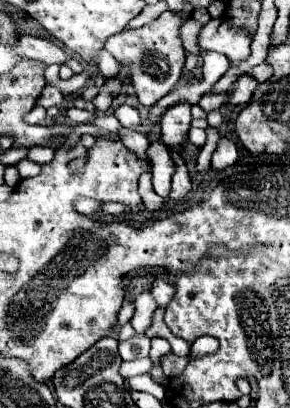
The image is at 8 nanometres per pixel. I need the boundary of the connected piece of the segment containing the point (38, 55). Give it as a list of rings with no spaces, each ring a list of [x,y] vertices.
[[[21,35],[17,39],[17,53],[23,59],[33,59],[33,61],[41,61],[45,65],[63,65],[71,59],[71,55],[67,55],[61,47],[57,47],[55,43],[41,39],[41,37],[33,37],[33,35]]]

